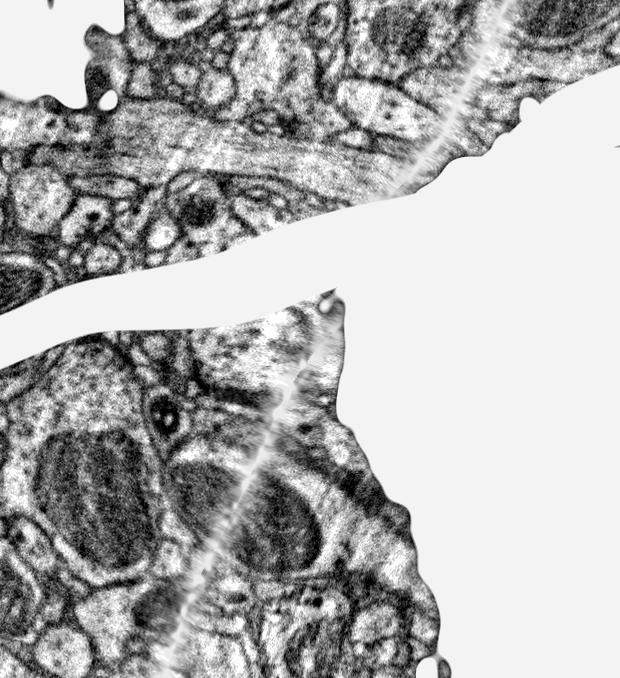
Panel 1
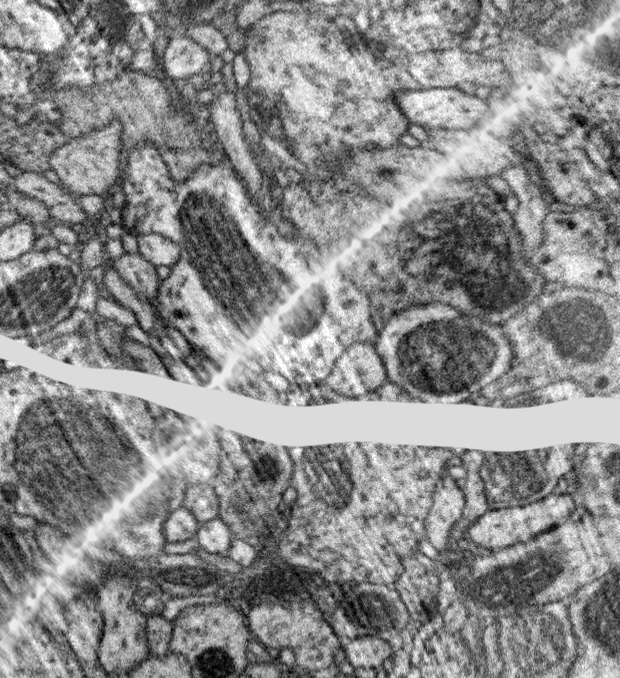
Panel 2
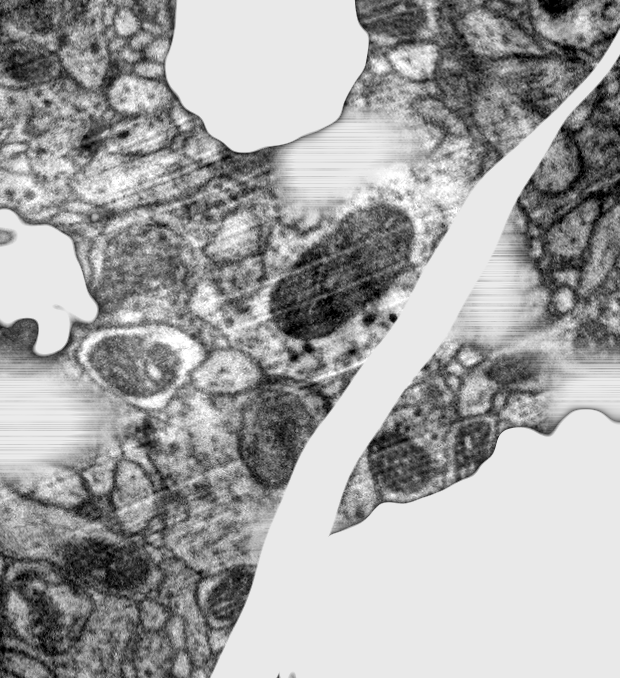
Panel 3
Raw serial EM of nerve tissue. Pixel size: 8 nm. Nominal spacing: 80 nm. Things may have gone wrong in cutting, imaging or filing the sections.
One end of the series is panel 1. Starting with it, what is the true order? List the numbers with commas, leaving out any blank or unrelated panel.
1, 2, 3

